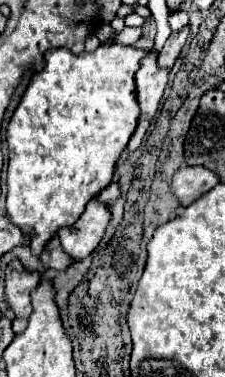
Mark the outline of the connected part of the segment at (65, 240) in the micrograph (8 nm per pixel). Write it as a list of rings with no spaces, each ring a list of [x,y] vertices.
[[[91,200],[87,204],[87,210],[83,212],[83,216],[71,228],[59,230],[63,250],[73,260],[87,258],[99,246],[109,220],[111,220],[111,212],[109,212],[107,204],[103,204],[99,200]]]

